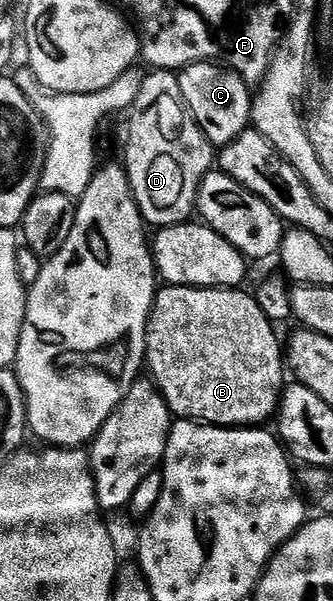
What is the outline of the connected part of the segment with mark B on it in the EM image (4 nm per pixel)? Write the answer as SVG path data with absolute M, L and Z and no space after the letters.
M164 285L155 295L155 308L147 324L147 356L145 359L149 377L155 387L163 393L172 415L176 419L188 422L201 422L208 426L225 426L228 428L259 428L267 421L276 417L279 408L279 396L283 392L285 379L283 379L283 366L285 370L285 350L279 346L279 338L275 335L276 327L267 318L265 312L258 306L254 293L243 288L204 288L202 286L169 286Z

